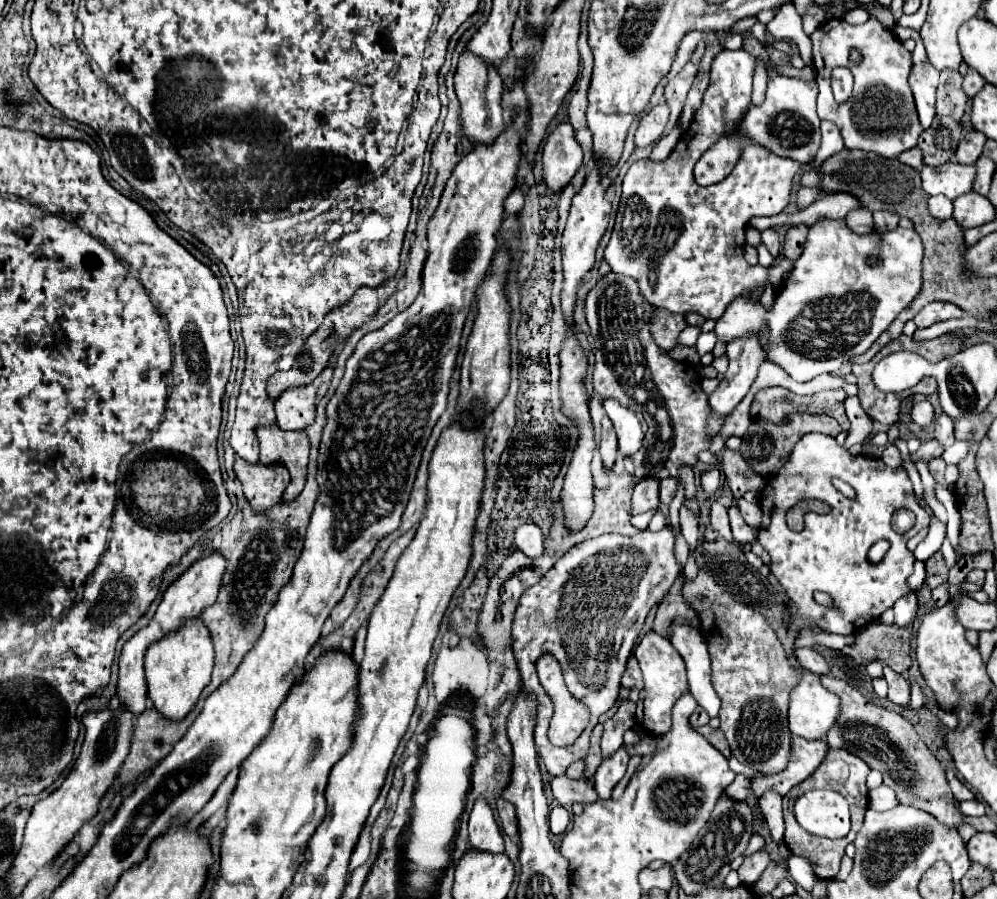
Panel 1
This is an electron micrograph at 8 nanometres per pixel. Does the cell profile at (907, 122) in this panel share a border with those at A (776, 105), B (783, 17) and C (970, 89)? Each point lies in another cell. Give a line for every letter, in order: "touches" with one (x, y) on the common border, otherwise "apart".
A: touches (815, 101)
B: touches (811, 49)
C: apart

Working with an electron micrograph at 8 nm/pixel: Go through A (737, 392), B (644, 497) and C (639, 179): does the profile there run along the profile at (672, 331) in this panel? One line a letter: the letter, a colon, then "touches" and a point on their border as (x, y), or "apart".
A: apart
B: apart
C: touches (670, 311)

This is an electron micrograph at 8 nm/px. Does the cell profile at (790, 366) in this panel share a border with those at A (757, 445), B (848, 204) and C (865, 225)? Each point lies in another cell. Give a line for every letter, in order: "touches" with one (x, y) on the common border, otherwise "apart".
A: apart
B: touches (827, 218)
C: touches (853, 230)

